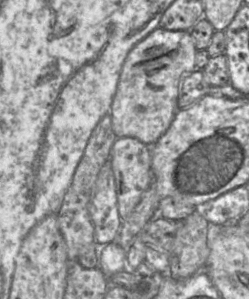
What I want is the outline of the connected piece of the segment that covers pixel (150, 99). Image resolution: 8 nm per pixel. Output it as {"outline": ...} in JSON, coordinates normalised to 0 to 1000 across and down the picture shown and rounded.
{"outline":[[[639,90],[534,157],[494,214],[442,365],[470,462],[546,462],[606,492],[667,445],[715,371],[727,271],[787,231],[787,174],[759,104]]]}

